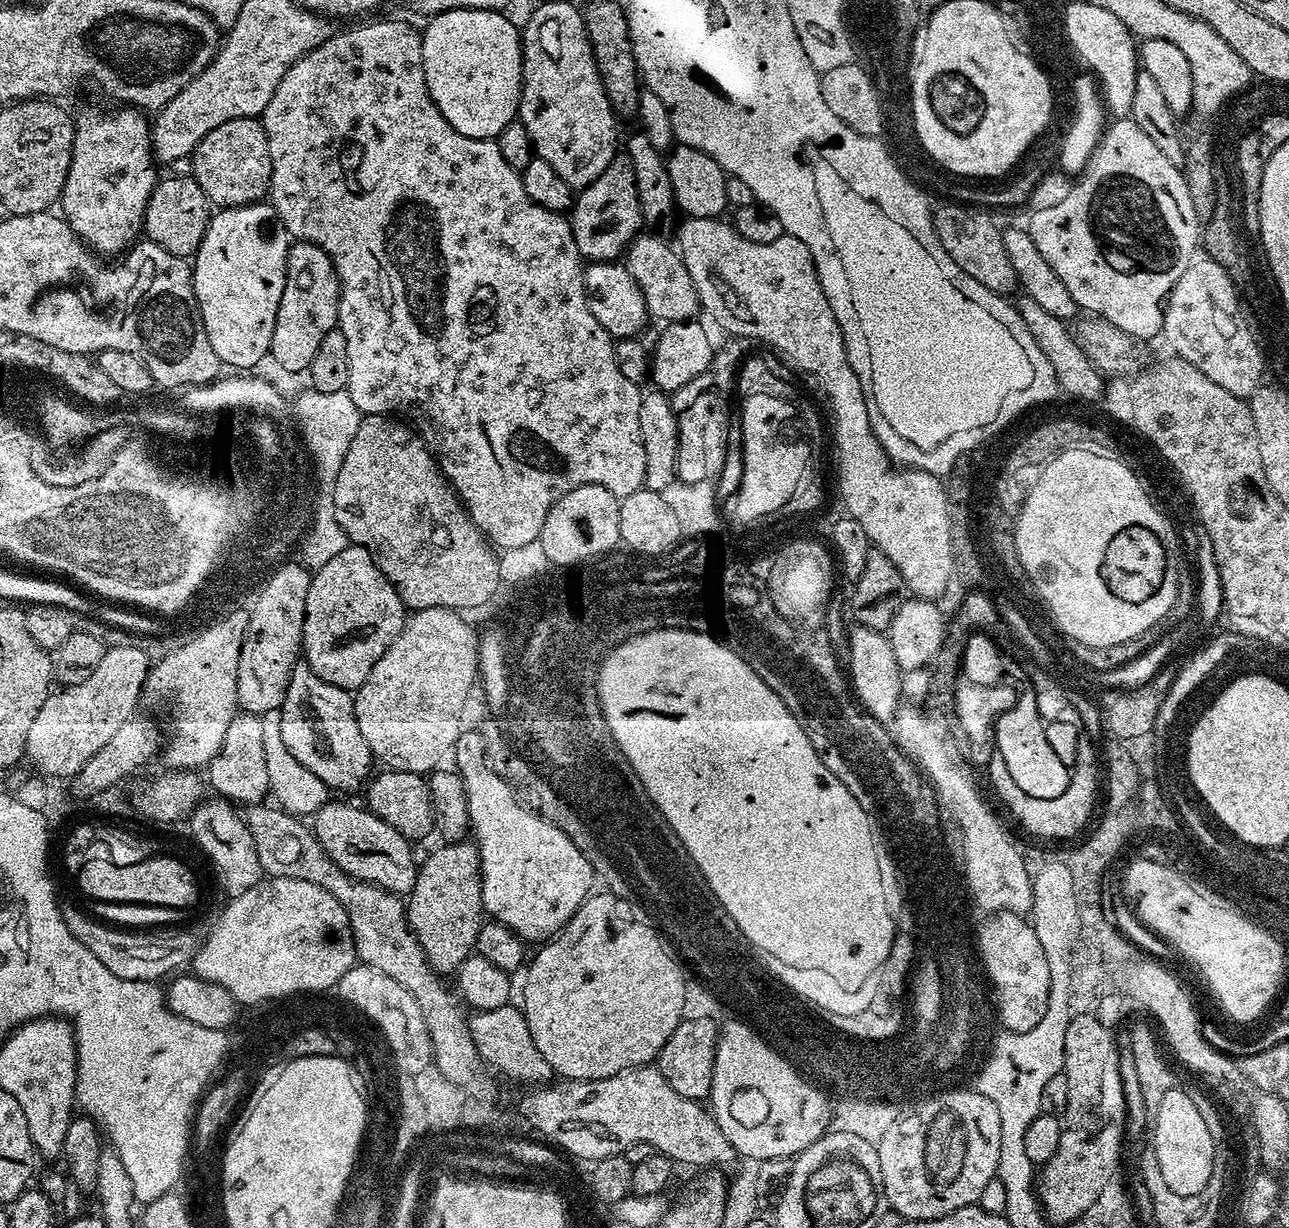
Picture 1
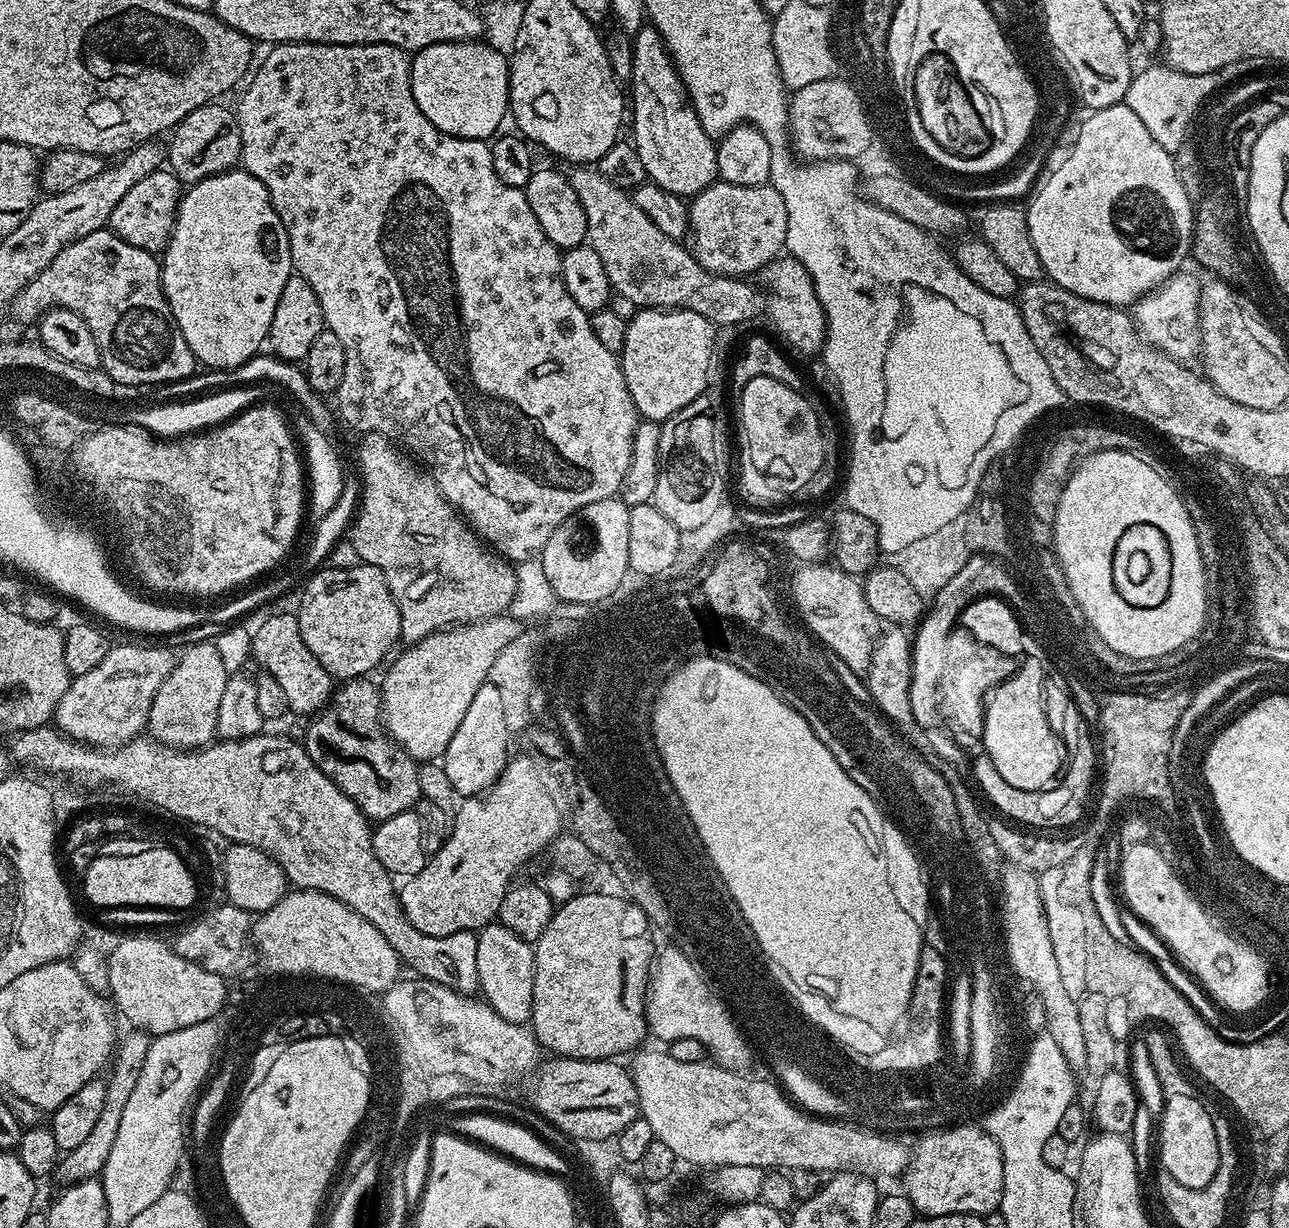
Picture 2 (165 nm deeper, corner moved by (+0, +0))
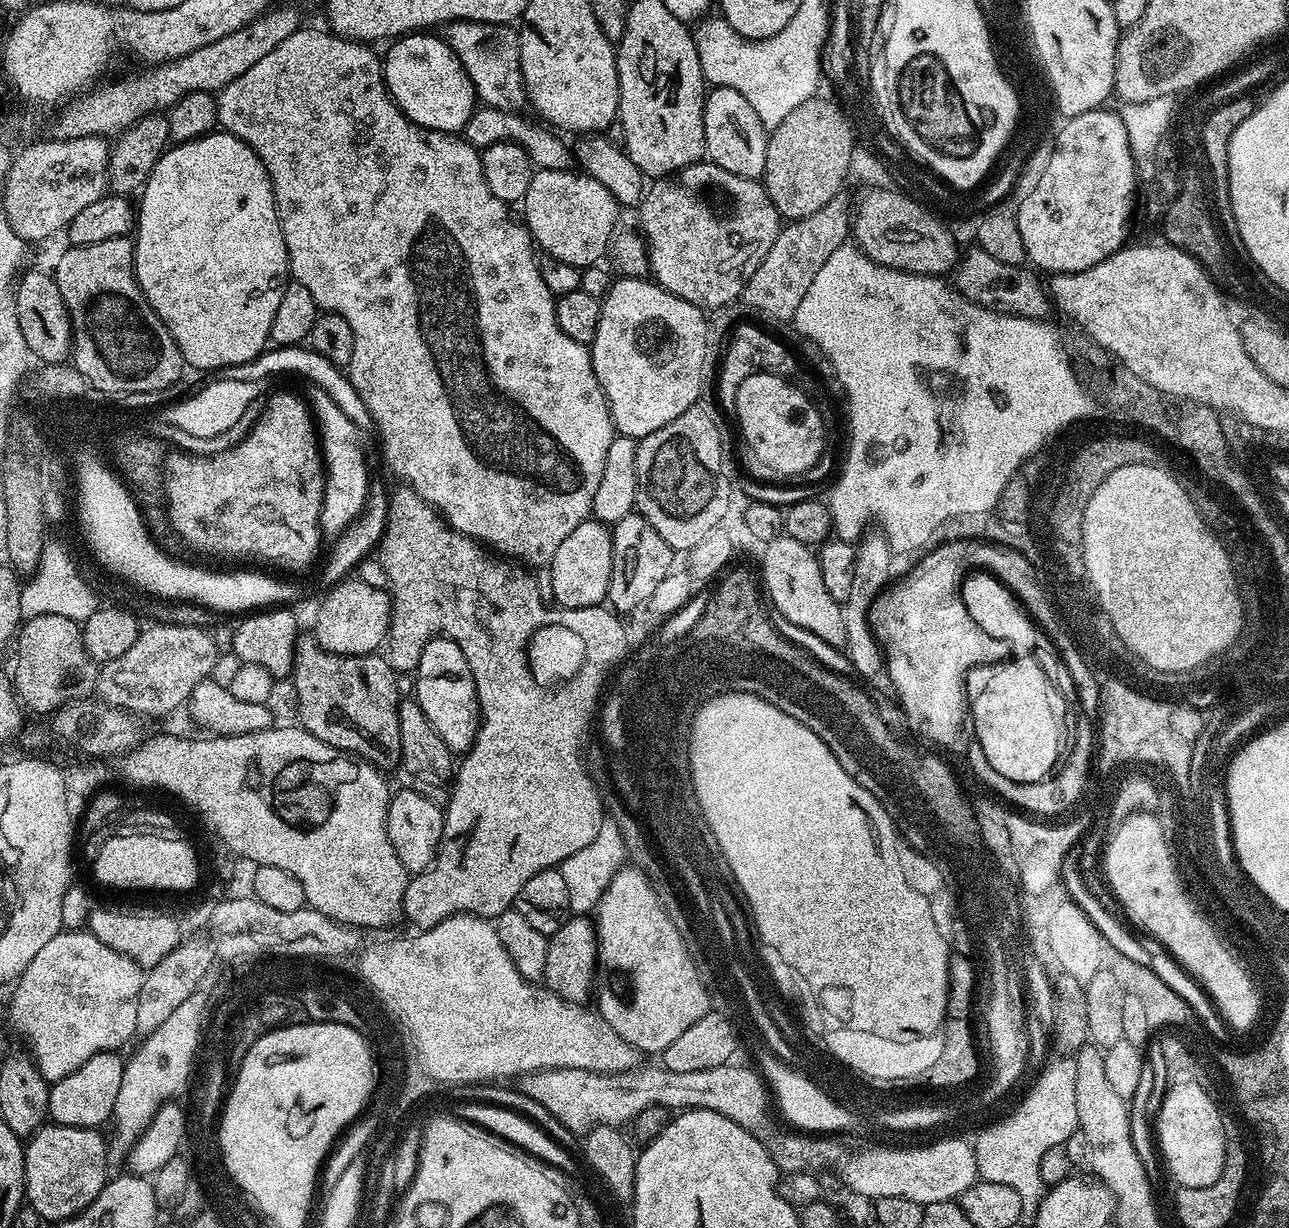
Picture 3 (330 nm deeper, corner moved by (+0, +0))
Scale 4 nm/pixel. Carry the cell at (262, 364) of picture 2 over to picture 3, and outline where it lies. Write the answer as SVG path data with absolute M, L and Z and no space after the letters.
M301 345L276 346L262 352L255 359L248 363L235 364L234 366L224 366L215 369L214 376L218 380L244 380L258 381L269 379L272 374L284 373L296 374L306 378L311 385L322 388L334 400L336 406L342 410L343 414L359 428L359 431L366 432L373 429L373 422L369 412L366 410L365 403L359 398L358 392L349 382L347 375L328 359L322 358L311 348Z

